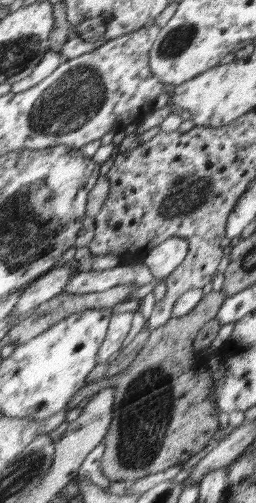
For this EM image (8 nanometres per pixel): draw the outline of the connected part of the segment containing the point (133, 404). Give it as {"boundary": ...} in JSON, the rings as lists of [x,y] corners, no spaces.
{"boundary":[[[212,290],[205,294],[189,314],[177,318],[172,316],[165,324],[151,331],[148,342],[141,348],[135,360],[119,375],[93,382],[89,386],[92,396],[108,386],[114,389],[113,423],[103,440],[106,448],[100,467],[110,481],[139,480],[149,474],[181,465],[211,444],[211,437],[223,428],[223,424],[219,423],[220,409],[215,403],[215,392],[218,388],[215,368],[211,368],[209,356],[203,355],[203,351],[197,351],[193,344],[202,327],[215,319],[225,300],[227,295],[223,291]]]}

